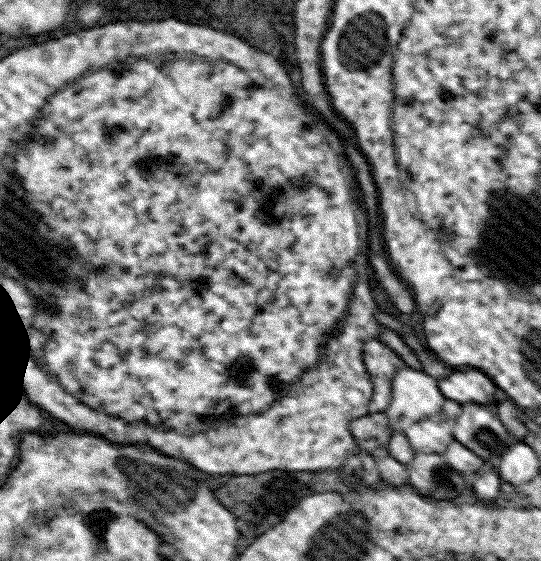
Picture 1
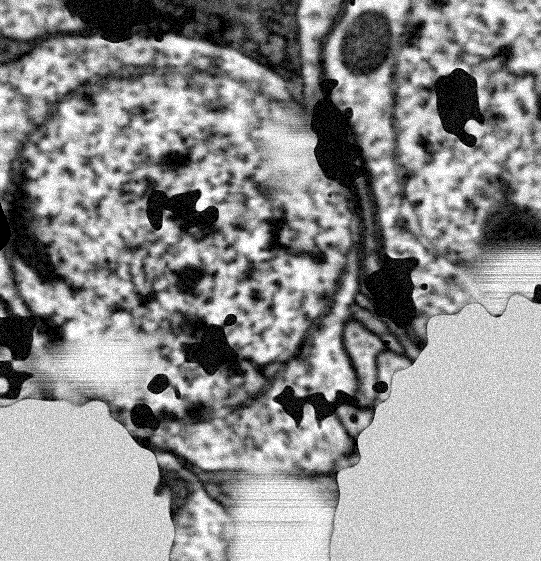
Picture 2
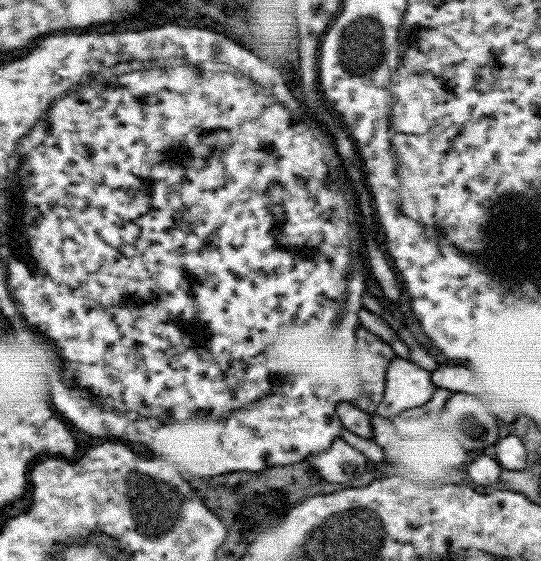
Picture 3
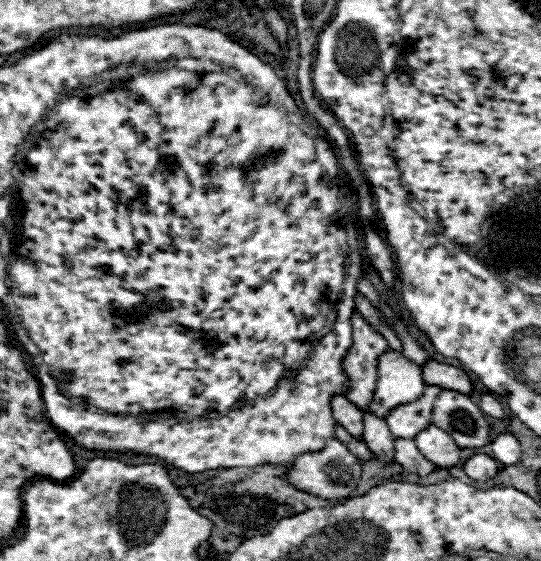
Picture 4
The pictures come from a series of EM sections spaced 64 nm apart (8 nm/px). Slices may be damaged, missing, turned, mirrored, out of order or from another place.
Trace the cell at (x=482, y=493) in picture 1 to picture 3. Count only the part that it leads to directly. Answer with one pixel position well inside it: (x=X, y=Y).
(x=484, y=472)

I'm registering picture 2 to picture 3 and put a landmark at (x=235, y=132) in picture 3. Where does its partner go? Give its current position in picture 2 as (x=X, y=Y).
(x=234, y=136)

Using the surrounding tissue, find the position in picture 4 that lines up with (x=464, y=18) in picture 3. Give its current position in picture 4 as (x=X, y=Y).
(x=464, y=35)

